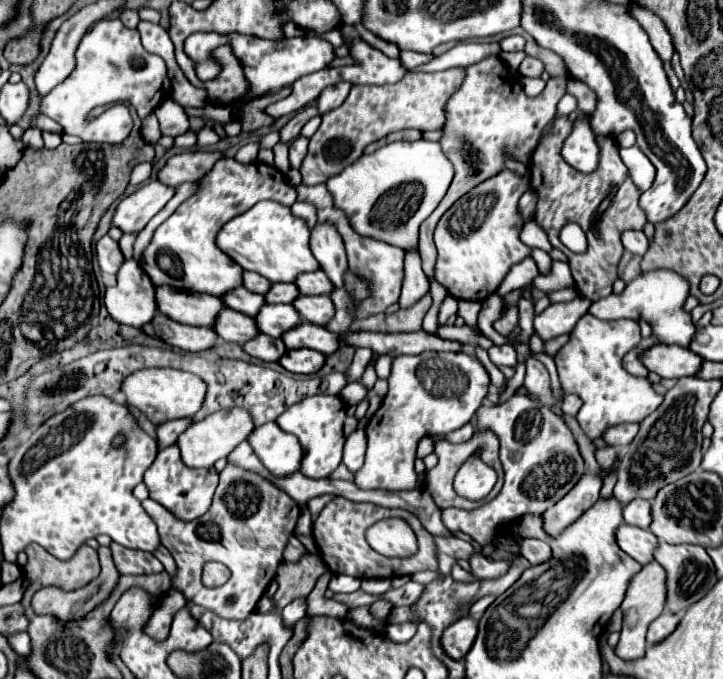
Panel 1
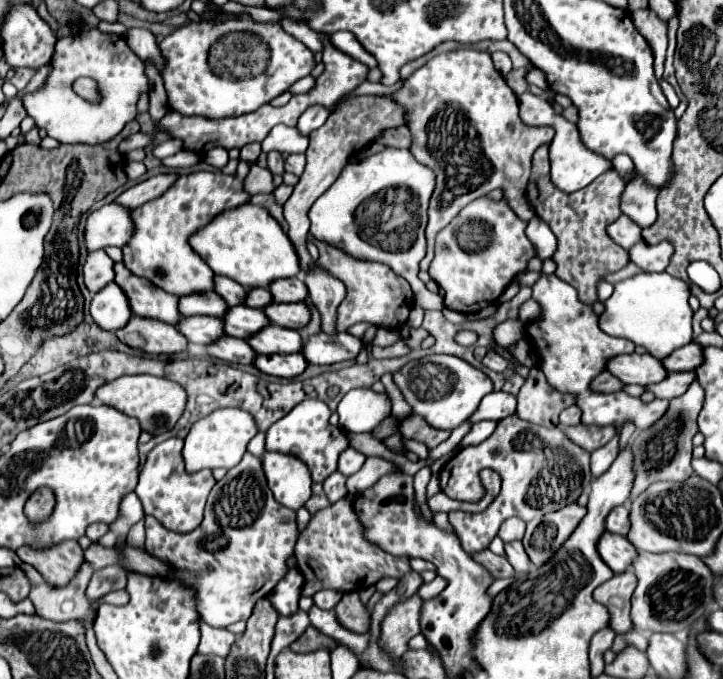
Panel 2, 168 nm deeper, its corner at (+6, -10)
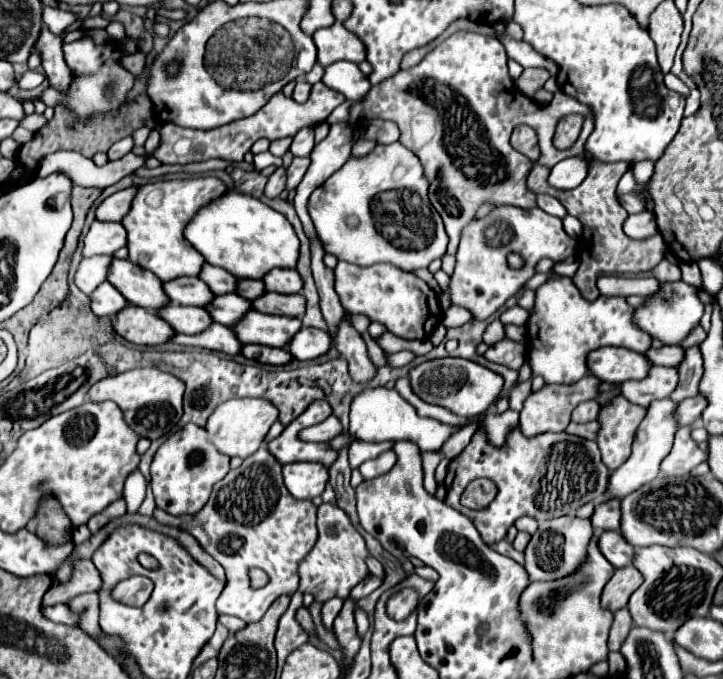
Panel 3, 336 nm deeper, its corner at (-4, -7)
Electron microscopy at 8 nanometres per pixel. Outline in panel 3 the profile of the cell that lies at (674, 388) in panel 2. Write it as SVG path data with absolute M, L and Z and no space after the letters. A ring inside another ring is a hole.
M652 366L648 378L644 380L628 380L622 384L622 396L638 406L648 406L652 400L668 398L674 388L678 386L678 370L676 368L664 368L664 366Z

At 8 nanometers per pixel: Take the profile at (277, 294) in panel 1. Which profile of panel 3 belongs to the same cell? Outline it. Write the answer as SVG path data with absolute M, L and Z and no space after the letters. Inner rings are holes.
M240 280L238 282L238 294L246 300L256 300L258 296L266 294L266 288L262 286L262 280Z

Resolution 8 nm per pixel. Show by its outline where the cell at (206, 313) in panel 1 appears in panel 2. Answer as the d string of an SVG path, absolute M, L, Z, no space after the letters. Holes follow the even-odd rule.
M116 263L114 271L116 271L114 281L128 297L134 315L158 319L172 325L180 321L176 295L168 295L166 291L160 291L160 287L154 287L154 283L148 283L148 279L132 275L124 267L124 263Z

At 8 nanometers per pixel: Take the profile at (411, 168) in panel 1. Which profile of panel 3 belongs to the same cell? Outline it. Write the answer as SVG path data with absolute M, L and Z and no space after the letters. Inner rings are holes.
M400 142L388 146L378 144L368 156L350 158L338 172L334 172L334 182L324 182L318 190L320 196L310 196L308 212L314 220L314 228L318 228L324 250L334 254L338 260L358 266L388 262L402 270L414 272L428 268L432 260L442 258L448 244L442 218L428 200L428 186L430 184L426 180L422 164L418 156L414 156L414 152L410 152Z

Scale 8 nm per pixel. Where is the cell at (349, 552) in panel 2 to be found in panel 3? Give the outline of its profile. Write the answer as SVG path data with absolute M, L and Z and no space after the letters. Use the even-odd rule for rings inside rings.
M322 504L318 508L318 540L310 554L300 562L300 590L312 594L316 602L326 602L334 596L348 598L350 590L368 576L366 558L370 558L366 540L352 524L350 516L336 504Z

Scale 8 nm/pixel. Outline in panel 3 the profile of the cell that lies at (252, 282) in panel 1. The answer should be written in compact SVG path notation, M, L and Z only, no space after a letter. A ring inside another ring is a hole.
M204 264L202 272L200 272L200 278L210 286L210 290L216 296L234 294L234 288L238 288L238 278L236 276L232 276L224 268L218 268L218 266L212 266L212 264Z

